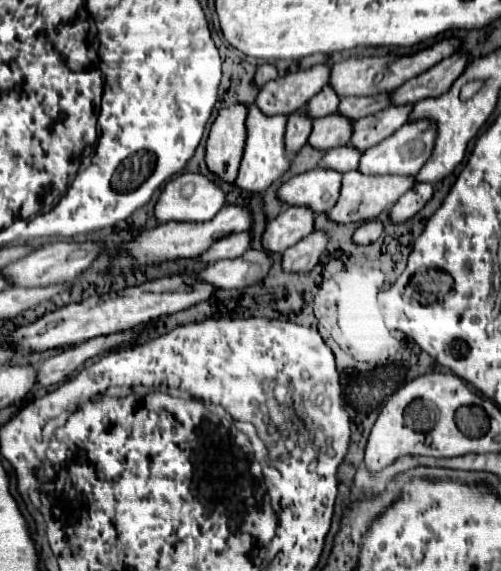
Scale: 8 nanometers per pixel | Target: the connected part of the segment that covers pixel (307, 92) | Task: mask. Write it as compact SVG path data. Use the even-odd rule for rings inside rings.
M314 65L306 71L296 71L266 83L256 97L256 105L266 115L276 113L288 115L290 111L304 107L324 85L328 85L328 81L330 81L330 67Z

